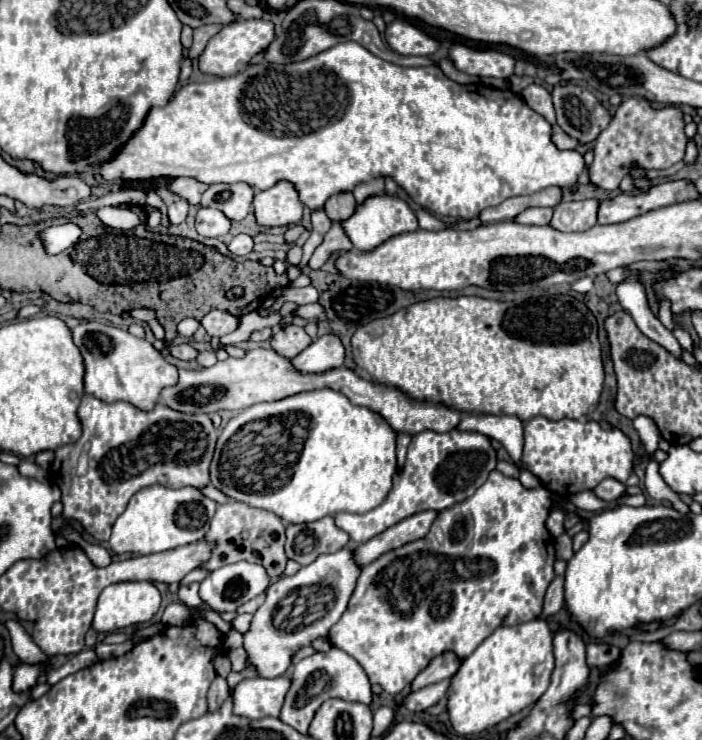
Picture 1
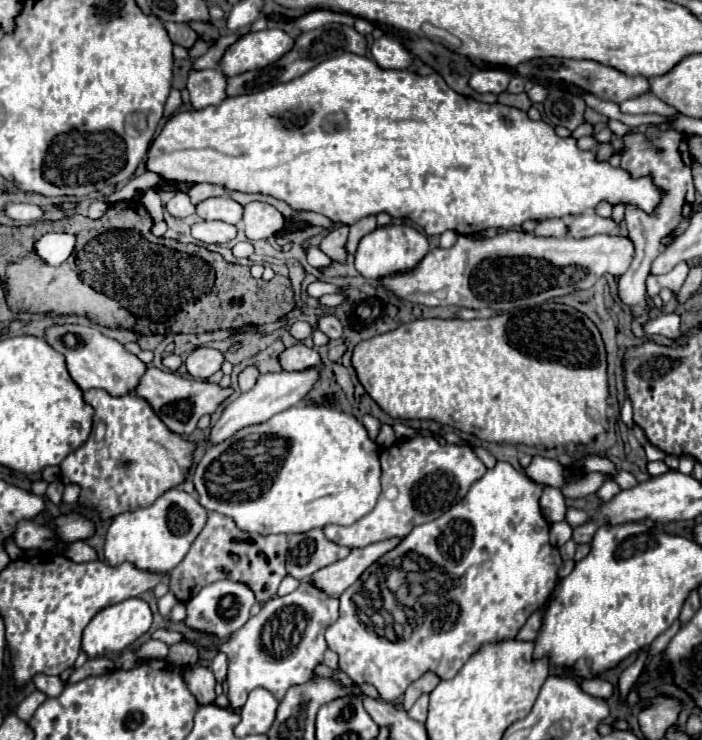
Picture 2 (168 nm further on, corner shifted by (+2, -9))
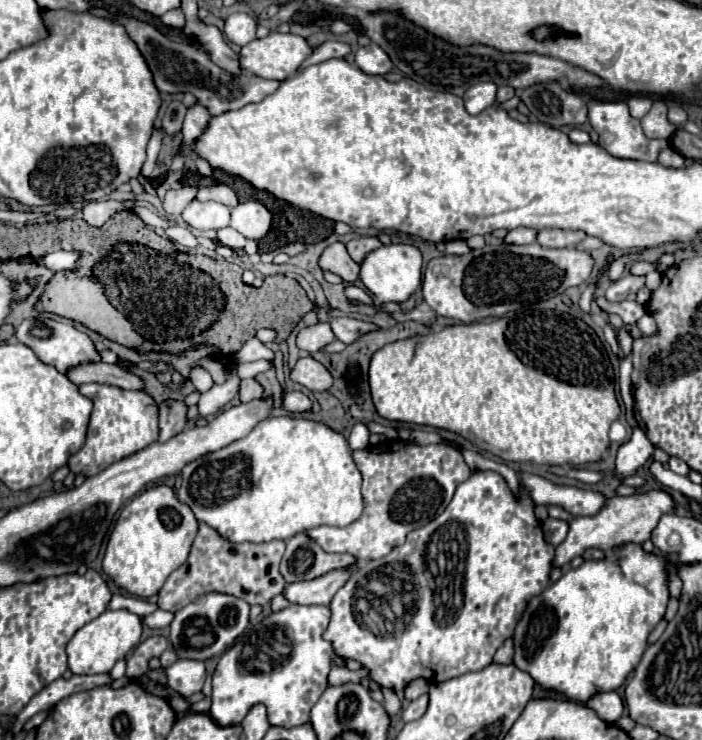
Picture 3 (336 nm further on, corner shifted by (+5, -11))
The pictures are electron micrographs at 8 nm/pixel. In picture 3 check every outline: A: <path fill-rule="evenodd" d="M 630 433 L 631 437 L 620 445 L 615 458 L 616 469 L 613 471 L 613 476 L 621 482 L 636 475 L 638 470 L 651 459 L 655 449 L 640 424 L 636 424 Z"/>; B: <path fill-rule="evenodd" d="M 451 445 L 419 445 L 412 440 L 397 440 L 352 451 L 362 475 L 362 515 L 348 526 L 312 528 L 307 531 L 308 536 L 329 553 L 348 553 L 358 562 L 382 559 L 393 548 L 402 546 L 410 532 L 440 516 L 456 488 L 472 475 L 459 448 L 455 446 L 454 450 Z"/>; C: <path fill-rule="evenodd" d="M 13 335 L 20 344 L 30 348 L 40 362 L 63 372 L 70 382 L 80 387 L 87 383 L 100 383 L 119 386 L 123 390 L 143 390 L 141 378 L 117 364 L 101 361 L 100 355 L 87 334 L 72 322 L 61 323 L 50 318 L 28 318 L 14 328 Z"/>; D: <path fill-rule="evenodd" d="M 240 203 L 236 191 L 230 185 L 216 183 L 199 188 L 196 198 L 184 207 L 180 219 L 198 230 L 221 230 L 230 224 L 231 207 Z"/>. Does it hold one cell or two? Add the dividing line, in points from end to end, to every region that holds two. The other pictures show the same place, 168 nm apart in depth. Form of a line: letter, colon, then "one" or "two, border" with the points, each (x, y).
A: one
B: one
C: two, border (101, 361), (79, 363), (64, 372)
D: two, border (195, 198), (200, 200), (211, 199), (230, 207)

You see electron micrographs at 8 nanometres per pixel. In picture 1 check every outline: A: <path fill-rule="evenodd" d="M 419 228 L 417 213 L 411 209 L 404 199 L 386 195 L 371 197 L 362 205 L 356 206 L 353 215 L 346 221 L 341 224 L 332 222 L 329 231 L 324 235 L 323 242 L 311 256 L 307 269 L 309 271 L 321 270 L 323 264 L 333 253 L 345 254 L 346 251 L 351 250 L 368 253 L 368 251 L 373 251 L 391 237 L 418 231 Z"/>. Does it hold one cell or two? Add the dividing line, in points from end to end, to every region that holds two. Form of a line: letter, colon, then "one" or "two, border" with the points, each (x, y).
A: two, border (341, 224), (344, 232), (350, 238), (354, 249)

